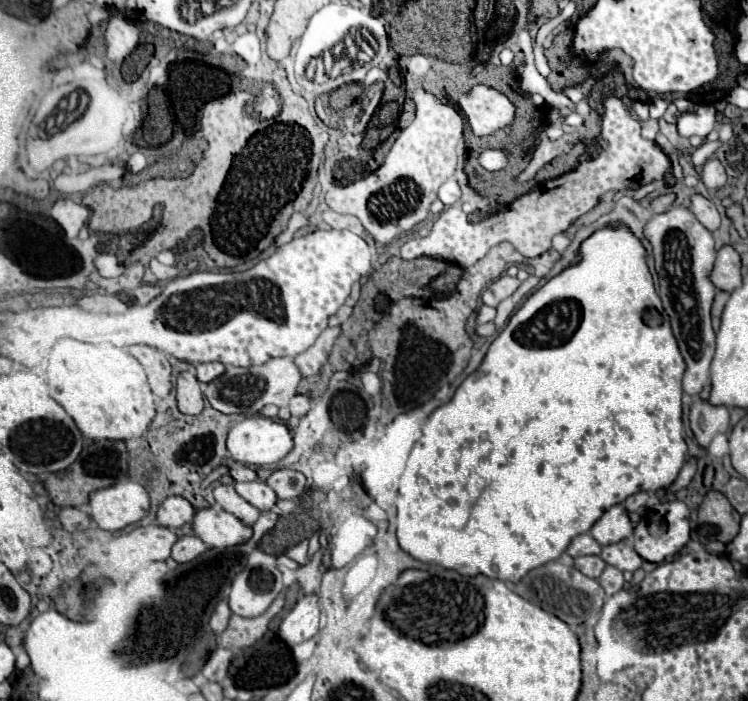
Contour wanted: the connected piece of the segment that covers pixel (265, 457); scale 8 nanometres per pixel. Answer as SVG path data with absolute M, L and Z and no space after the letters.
M248 417L234 423L226 439L230 457L244 465L278 463L286 457L292 445L294 443L288 427L266 417Z

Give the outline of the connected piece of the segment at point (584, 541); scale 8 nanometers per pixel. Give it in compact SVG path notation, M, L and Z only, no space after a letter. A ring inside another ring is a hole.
M588 533L574 537L570 541L568 549L566 549L566 553L572 555L572 557L578 557L578 555L600 555L600 551L602 551L602 547Z

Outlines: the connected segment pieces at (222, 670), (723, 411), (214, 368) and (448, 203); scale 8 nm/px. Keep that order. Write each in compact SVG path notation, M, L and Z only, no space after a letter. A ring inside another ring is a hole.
M216 647L216 649L210 653L208 661L204 663L202 675L204 675L206 679L218 683L218 681L222 681L222 679L226 677L228 667L230 667L230 661L232 661L232 651L222 649L222 647Z
M694 401L690 407L690 429L700 447L708 447L714 435L726 433L730 427L730 415L726 407L714 407L708 401Z
M198 363L196 365L196 379L200 383L210 383L212 379L220 377L224 373L224 365L222 363Z
M456 179L446 181L446 183L440 187L440 191L438 191L438 197L440 197L440 201L444 203L444 207L452 207L454 203L458 203L460 195L462 195L462 193L460 193L460 185L458 185Z

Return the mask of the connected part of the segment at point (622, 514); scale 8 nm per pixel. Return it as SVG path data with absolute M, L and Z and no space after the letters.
M624 505L610 507L590 529L590 535L604 547L628 539L634 533L634 527L628 519Z

